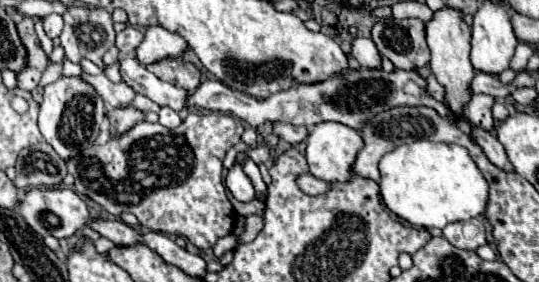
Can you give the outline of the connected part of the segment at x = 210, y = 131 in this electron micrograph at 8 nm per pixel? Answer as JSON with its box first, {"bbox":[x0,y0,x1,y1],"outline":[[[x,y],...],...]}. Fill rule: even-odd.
{"bbox":[68,113,242,251],"outline":[[[190,113],[176,129],[166,129],[160,123],[140,121],[122,137],[110,139],[104,145],[92,145],[80,155],[72,157],[68,161],[68,173],[74,177],[74,189],[80,195],[90,197],[110,215],[118,217],[120,213],[128,211],[138,217],[142,227],[156,233],[186,237],[198,249],[206,251],[212,249],[220,237],[230,235],[236,225],[236,213],[222,183],[222,159],[230,147],[240,143],[242,131],[242,121],[226,113]]]}

